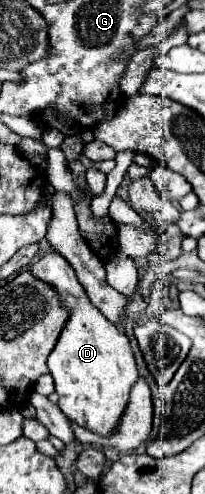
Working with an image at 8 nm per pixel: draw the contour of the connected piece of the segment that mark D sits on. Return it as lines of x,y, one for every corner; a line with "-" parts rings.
58,252
44,254
30,272
56,292
60,306
68,312
68,320
48,356
48,368
60,396
58,408
70,420
96,434
112,434
126,408
128,392
138,380
138,368
128,338
120,336
116,326
108,322
100,310
96,310
90,298
86,298
86,292
76,280
74,268

